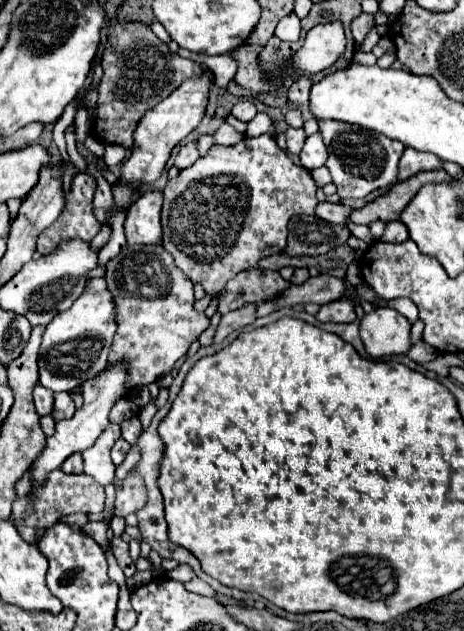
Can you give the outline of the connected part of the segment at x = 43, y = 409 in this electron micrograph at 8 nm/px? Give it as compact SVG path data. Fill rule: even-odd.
M37 383L37 387L33 389L33 399L35 399L35 407L39 415L49 415L53 409L53 393L49 393L49 389L45 389L43 385Z

